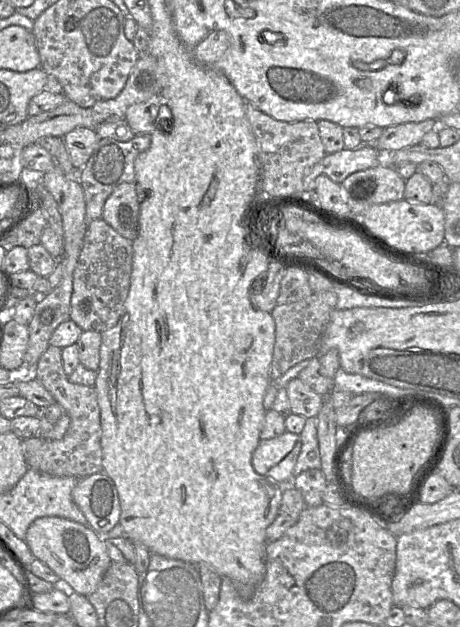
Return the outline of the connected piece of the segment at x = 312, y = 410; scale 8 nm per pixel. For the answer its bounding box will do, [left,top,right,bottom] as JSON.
[286,377,324,418]

